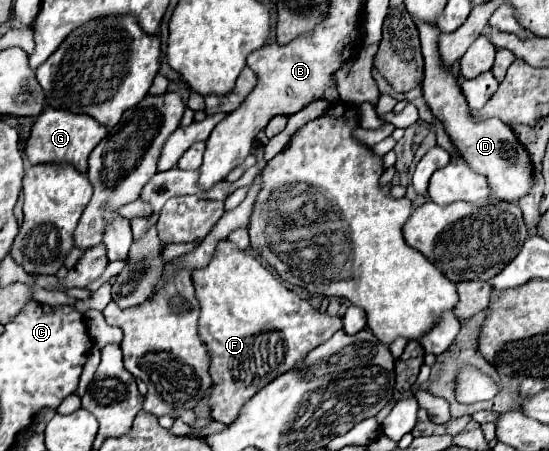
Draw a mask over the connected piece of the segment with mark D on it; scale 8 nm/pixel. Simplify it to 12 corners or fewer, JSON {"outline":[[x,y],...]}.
{"outline":[[419,24],[423,96],[497,198],[533,186],[527,150],[499,118],[473,120],[439,64],[441,30]]}

